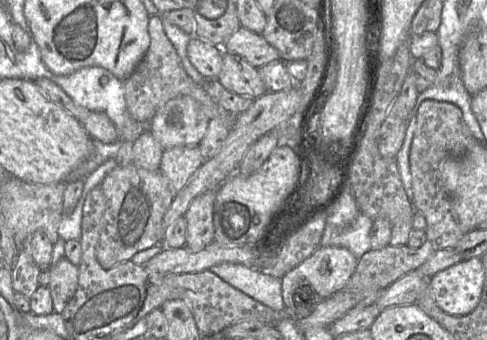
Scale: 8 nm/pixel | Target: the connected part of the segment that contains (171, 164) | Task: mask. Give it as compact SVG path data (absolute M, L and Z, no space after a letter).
M176 146L163 150L160 170L176 193L185 187L203 162L199 146Z

